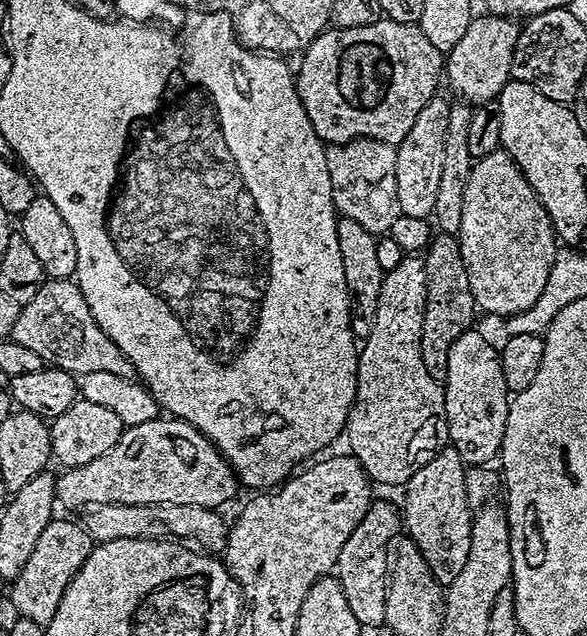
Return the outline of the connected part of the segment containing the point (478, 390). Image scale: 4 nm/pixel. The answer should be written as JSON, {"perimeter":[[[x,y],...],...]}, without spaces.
{"perimeter":[[[469,330],[453,342],[449,350],[449,370],[447,379],[442,381],[445,394],[445,414],[447,415],[447,438],[450,447],[461,454],[464,465],[487,466],[491,459],[498,457],[503,451],[503,439],[505,438],[505,426],[507,425],[507,406],[509,393],[505,386],[505,374],[501,370],[499,361],[499,348],[491,345],[481,333]]]}

